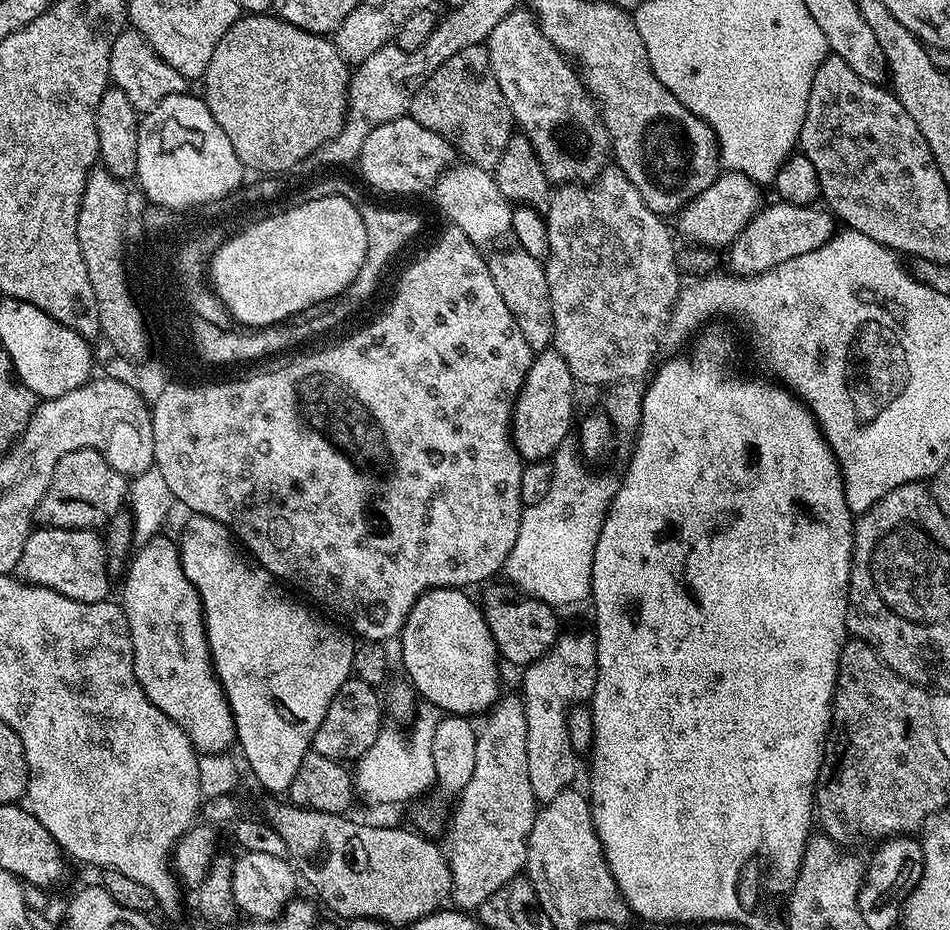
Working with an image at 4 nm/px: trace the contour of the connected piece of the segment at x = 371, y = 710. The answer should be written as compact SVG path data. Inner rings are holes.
M350 678L344 683L338 694L334 694L330 710L326 710L326 718L322 718L322 726L318 726L314 734L311 751L341 762L355 762L362 754L366 754L366 750L374 746L382 730L382 723L380 724L382 700L381 697L380 700L376 697L376 692L377 689L373 685L355 678Z

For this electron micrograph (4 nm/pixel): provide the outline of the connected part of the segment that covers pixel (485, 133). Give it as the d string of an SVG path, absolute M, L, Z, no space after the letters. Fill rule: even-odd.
M466 46L466 50L458 50L414 94L411 116L426 130L434 130L442 138L446 138L452 143L453 148L467 163L478 166L482 170L492 172L498 166L498 161L502 159L502 154L506 151L506 142L514 135L514 121L512 111L508 109L506 98L498 86L498 78L494 78L494 70L490 70L490 58L488 49L484 46Z

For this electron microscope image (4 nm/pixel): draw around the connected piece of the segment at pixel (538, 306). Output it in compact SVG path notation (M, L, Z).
M519 246L513 247L513 252L489 255L487 262L494 286L498 286L502 302L506 302L510 314L514 314L514 322L518 322L518 330L522 330L522 338L526 338L534 350L549 347L554 334L554 318L550 310L550 286L546 286L543 263L530 258L530 254L526 254Z

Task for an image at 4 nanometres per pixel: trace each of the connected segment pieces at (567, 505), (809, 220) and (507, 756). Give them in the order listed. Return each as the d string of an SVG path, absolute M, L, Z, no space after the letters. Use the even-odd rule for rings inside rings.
M575 447L558 449L550 463L554 470L550 490L539 502L529 504L521 511L518 538L514 541L514 550L510 550L510 558L506 558L502 572L508 575L505 576L507 583L515 586L523 595L533 596L544 604L561 606L576 604L579 600L587 601L591 597L594 546L598 546L598 534L602 534L602 522L608 517L608 508L616 493L618 480L617 477L599 476L591 472Z
M775 202L761 207L760 211L749 220L727 245L727 271L734 276L760 275L779 264L790 264L799 261L802 256L810 256L818 246L831 240L838 231L838 221L827 207L794 206L783 202Z
M501 695L496 701L494 707L487 713L484 725L480 728L480 733L475 733L474 743L470 748L470 771L466 786L460 791L458 799L455 801L456 809L450 812L450 827L447 829L448 844L446 843L446 855L448 857L448 865L450 866L450 874L452 875L452 894L451 903L460 910L478 910L482 906L482 902L486 902L486 898L490 898L490 894L494 894L494 890L506 886L506 882L510 882L510 878L521 875L525 871L528 862L528 835L536 821L538 811L538 801L534 790L530 786L530 770L526 770L526 710L524 709L523 699L519 695L508 696Z

